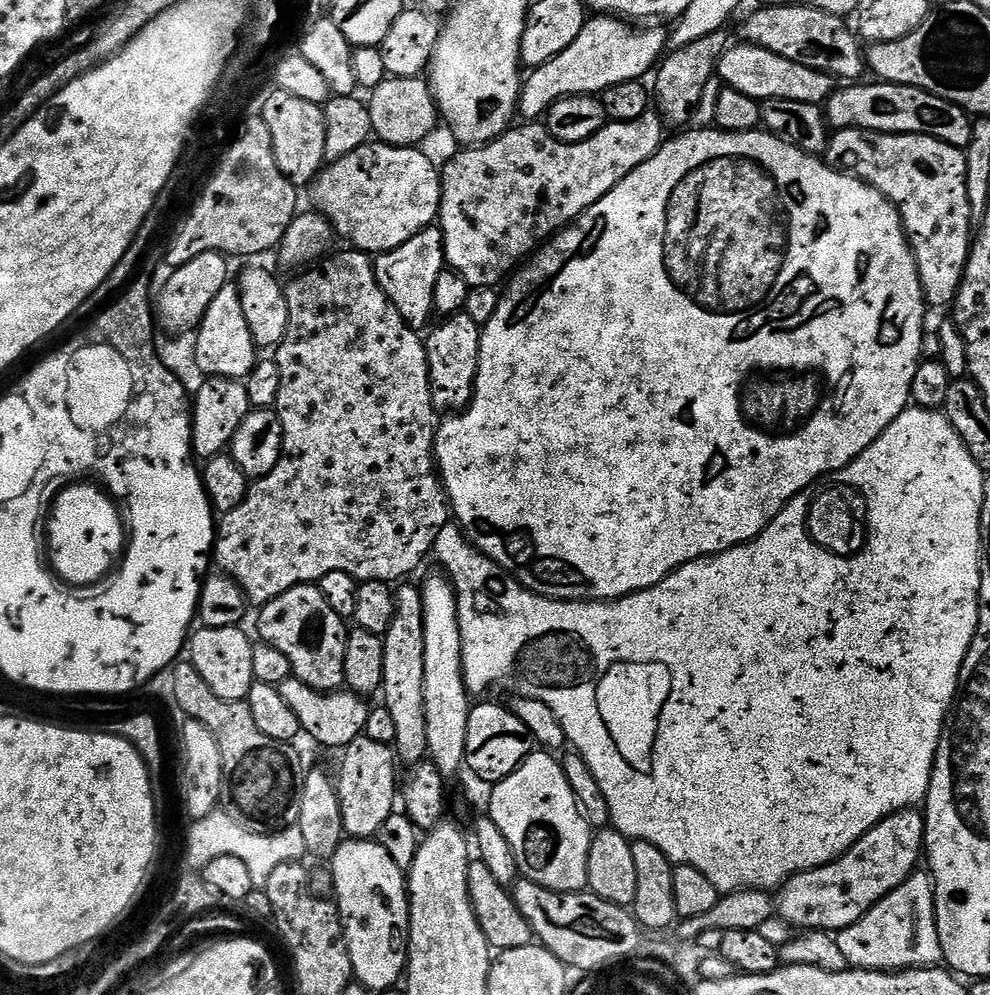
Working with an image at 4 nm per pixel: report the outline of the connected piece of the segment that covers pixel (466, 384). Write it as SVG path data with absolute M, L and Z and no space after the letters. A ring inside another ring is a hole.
M463 310L457 312L455 316L449 316L439 322L441 324L436 329L433 327L427 333L429 336L426 336L428 381L432 391L432 405L436 407L437 413L456 414L467 408L468 403L472 401L472 389L476 386L478 362L480 361L482 328Z

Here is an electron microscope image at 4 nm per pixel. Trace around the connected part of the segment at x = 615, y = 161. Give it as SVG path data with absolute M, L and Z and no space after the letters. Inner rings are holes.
M652 110L642 114L642 118L634 118L634 122L609 122L598 134L586 138L586 142L573 144L558 142L543 123L524 122L521 125L521 128L509 127L504 135L489 144L460 150L440 174L442 198L438 227L444 235L444 258L447 267L457 272L469 289L499 285L499 280L503 281L525 257L535 253L538 246L561 228L567 228L615 184L622 182L626 174L649 160L666 139L664 124Z

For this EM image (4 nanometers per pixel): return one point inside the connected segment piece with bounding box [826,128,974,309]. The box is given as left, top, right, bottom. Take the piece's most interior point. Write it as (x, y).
(925, 179)

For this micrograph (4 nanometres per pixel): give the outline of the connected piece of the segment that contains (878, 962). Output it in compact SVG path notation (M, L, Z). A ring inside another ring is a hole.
M917 870L867 912L858 922L844 928L836 936L842 954L846 954L849 965L854 968L871 968L877 972L898 972L906 968L936 966L944 960L944 951L938 938L936 925L936 890L927 871Z

